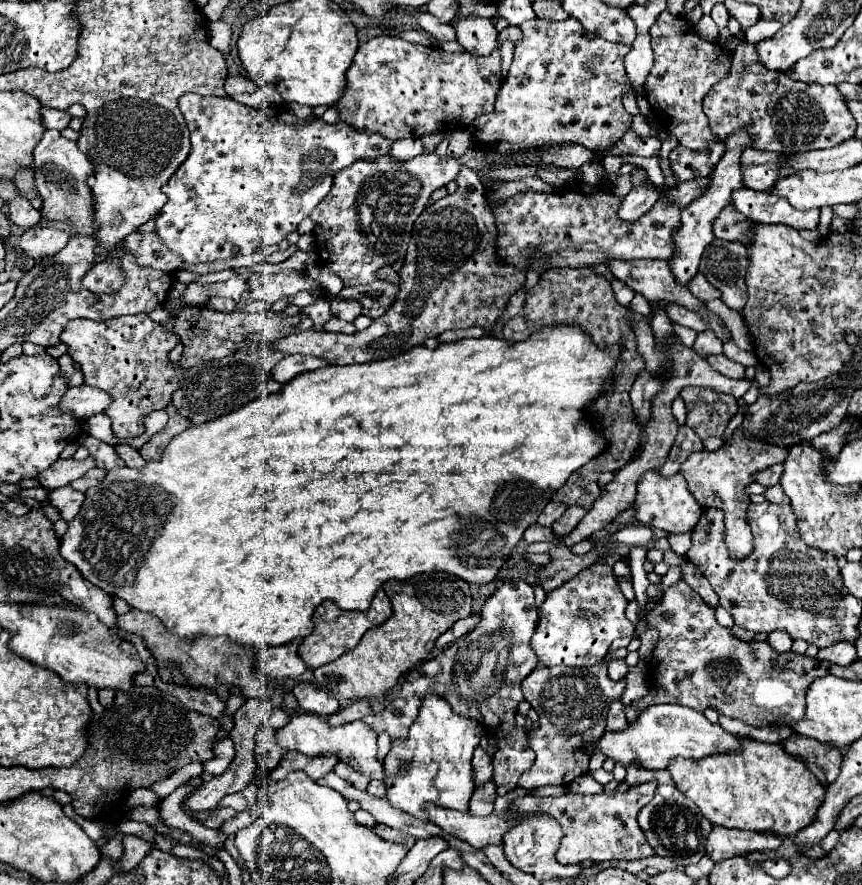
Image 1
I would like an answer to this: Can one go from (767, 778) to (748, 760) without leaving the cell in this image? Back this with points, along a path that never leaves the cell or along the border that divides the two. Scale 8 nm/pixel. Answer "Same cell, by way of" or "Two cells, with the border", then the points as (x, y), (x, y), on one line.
Same cell, by way of (769, 774)

